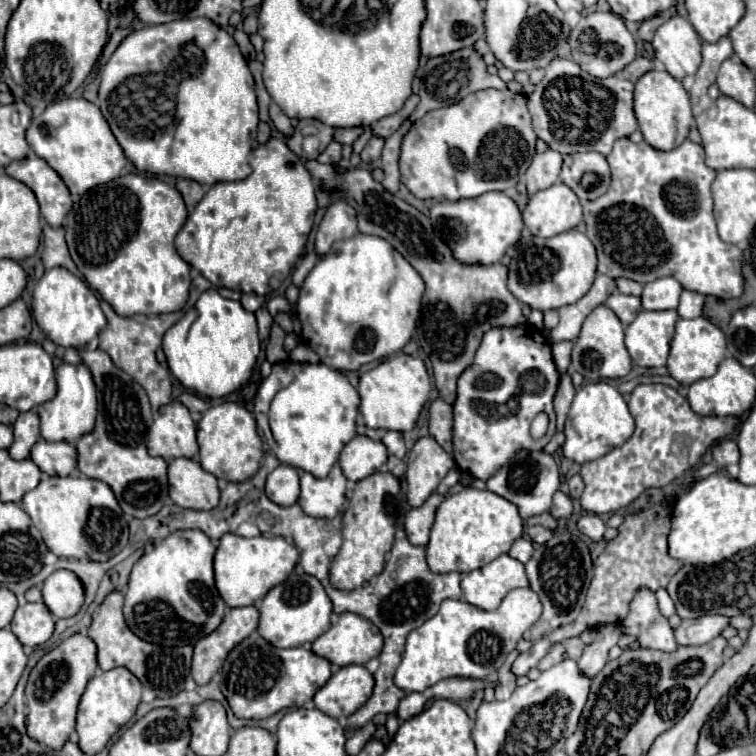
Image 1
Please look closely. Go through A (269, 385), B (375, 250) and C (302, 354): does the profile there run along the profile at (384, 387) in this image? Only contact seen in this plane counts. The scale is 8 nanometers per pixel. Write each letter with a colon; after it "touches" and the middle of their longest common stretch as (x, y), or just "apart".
A: touches (359, 401)
B: touches (391, 355)
C: apart

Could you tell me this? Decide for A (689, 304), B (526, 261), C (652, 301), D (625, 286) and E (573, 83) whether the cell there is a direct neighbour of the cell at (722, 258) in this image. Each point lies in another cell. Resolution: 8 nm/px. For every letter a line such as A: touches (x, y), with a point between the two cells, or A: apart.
A: touches (695, 292)
B: touches (587, 235)
C: touches (666, 276)
D: touches (629, 278)
E: touches (614, 142)

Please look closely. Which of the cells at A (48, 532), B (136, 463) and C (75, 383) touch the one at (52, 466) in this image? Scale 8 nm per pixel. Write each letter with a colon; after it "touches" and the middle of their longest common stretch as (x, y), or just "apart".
A: touches (55, 475)
B: touches (76, 454)
C: touches (56, 441)

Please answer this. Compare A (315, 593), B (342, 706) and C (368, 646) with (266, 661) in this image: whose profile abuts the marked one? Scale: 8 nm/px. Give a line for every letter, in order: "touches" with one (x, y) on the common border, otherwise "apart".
A: touches (272, 643)
B: touches (321, 686)
C: touches (323, 657)

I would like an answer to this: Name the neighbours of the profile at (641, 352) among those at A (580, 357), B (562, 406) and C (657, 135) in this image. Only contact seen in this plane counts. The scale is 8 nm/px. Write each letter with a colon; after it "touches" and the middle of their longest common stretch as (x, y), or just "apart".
A: touches (627, 349)
B: apart
C: apart

